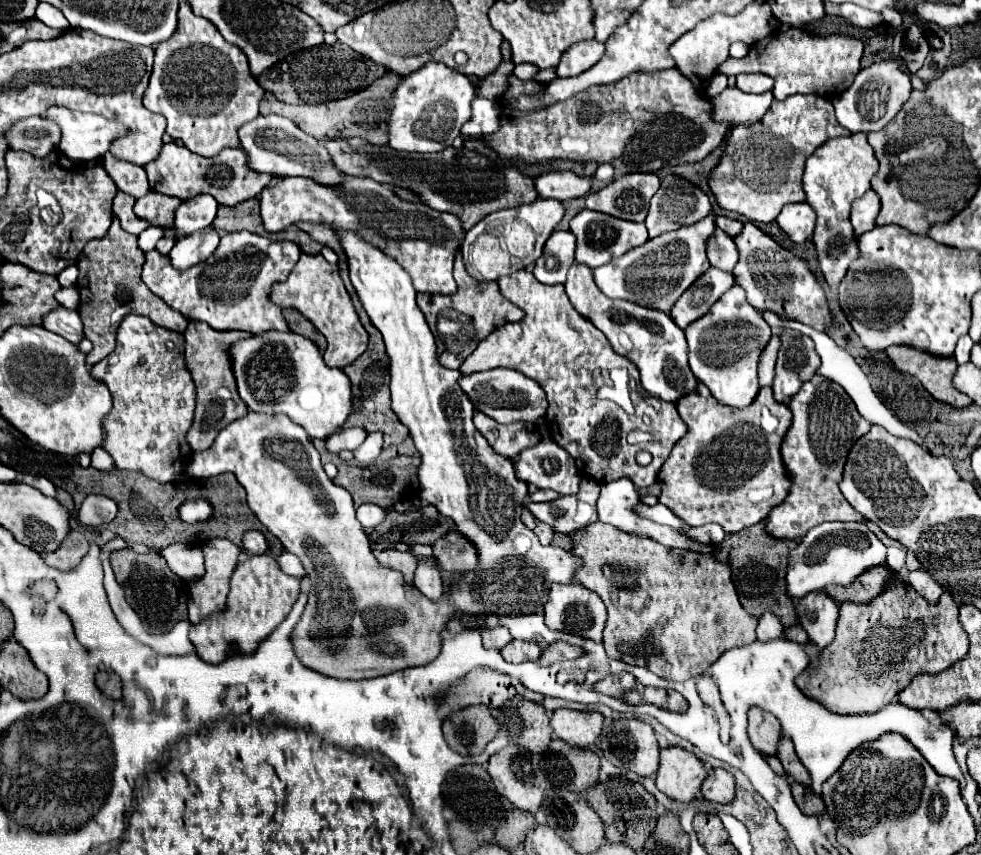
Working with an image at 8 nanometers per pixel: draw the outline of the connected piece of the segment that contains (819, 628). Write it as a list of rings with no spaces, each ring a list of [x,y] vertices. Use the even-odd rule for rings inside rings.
[[[811,592],[795,602],[795,612],[801,628],[809,634],[809,642],[819,650],[833,642],[839,604],[833,602],[825,592]]]

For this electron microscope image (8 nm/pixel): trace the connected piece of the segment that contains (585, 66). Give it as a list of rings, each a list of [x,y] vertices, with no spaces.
[[[595,38],[573,44],[573,48],[567,48],[567,52],[563,52],[557,64],[557,76],[577,76],[589,70],[597,60],[601,60],[603,54],[605,54],[605,44],[597,42]]]

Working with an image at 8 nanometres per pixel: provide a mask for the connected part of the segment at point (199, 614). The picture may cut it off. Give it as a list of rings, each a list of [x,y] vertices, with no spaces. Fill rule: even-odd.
[[[216,538],[203,544],[205,574],[203,580],[191,584],[189,598],[189,622],[197,624],[213,612],[225,608],[229,594],[231,572],[237,568],[241,549],[230,540]]]

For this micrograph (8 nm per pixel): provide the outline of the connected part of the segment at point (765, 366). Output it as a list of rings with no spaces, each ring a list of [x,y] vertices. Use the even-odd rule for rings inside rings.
[[[773,334],[771,342],[767,346],[773,346],[773,352],[767,352],[767,348],[761,354],[761,360],[758,365],[758,378],[760,387],[772,386],[775,376],[775,360],[777,360],[777,352],[781,348],[781,338]],[[775,340],[775,342],[773,342]],[[777,344],[777,346],[775,346]],[[771,354],[771,356],[769,356]]]

